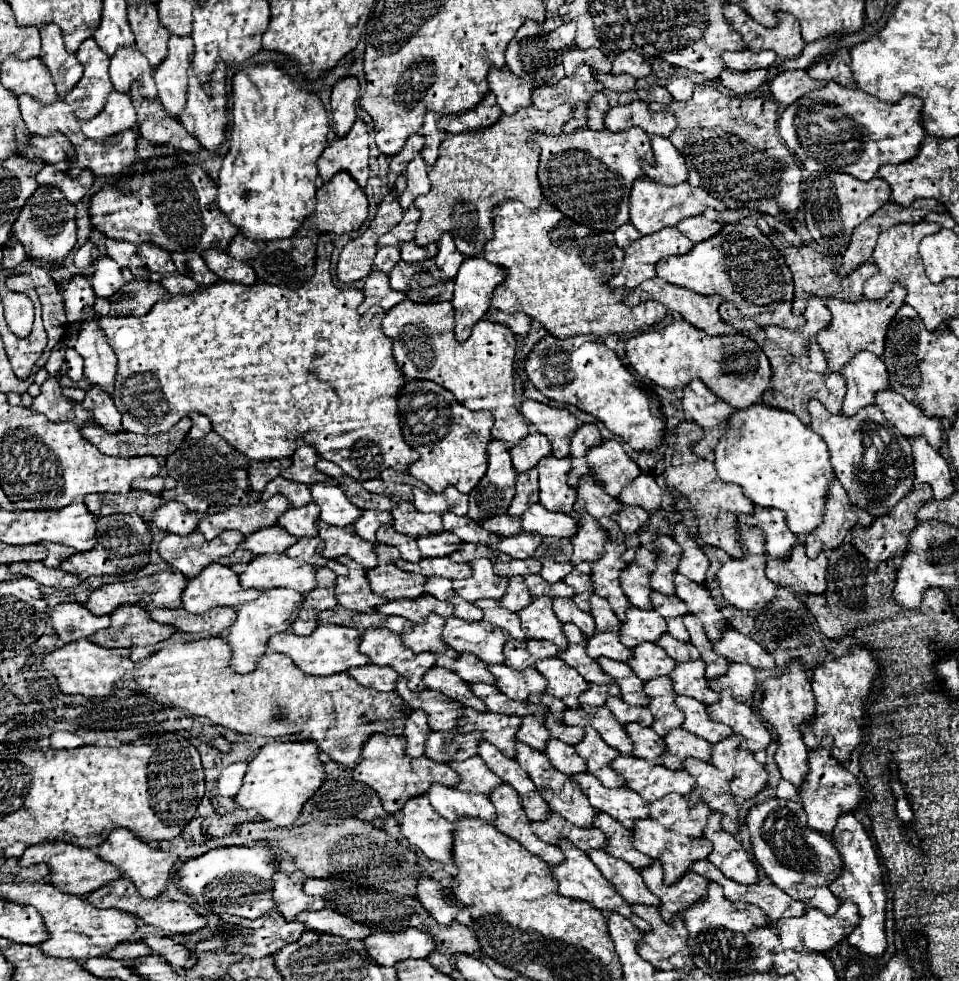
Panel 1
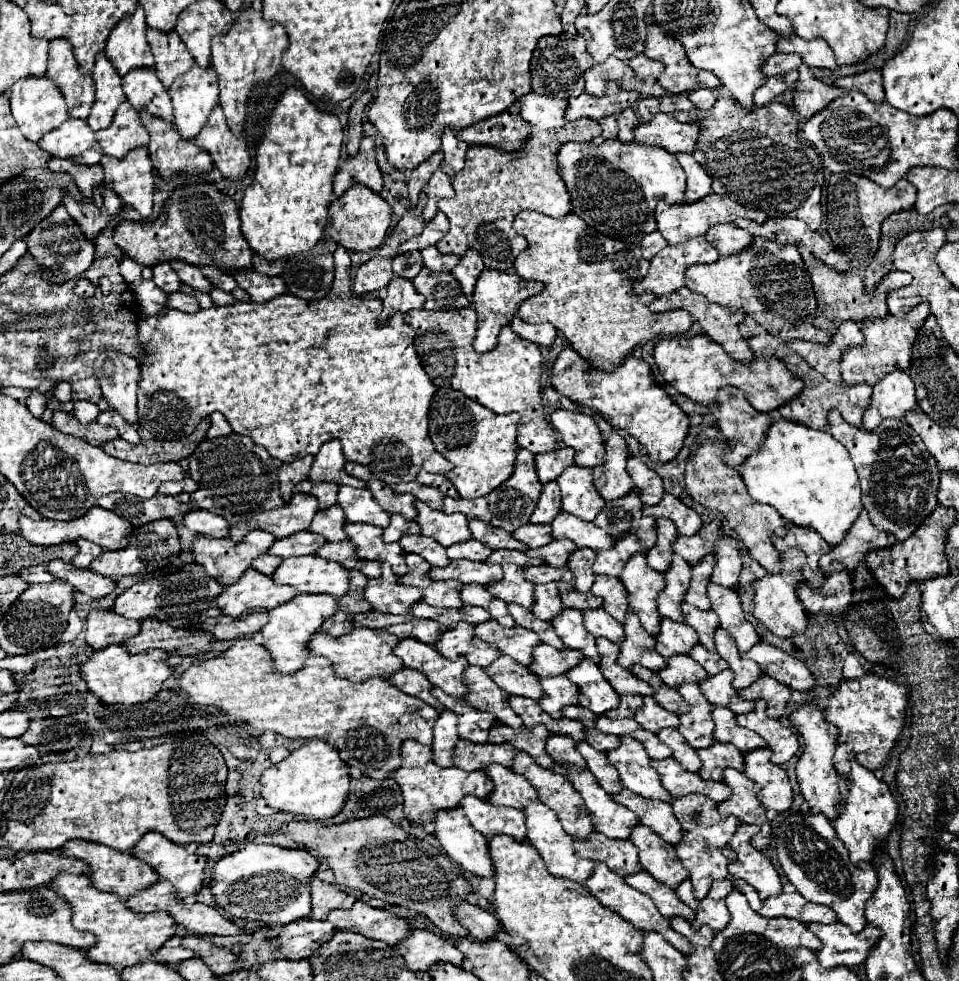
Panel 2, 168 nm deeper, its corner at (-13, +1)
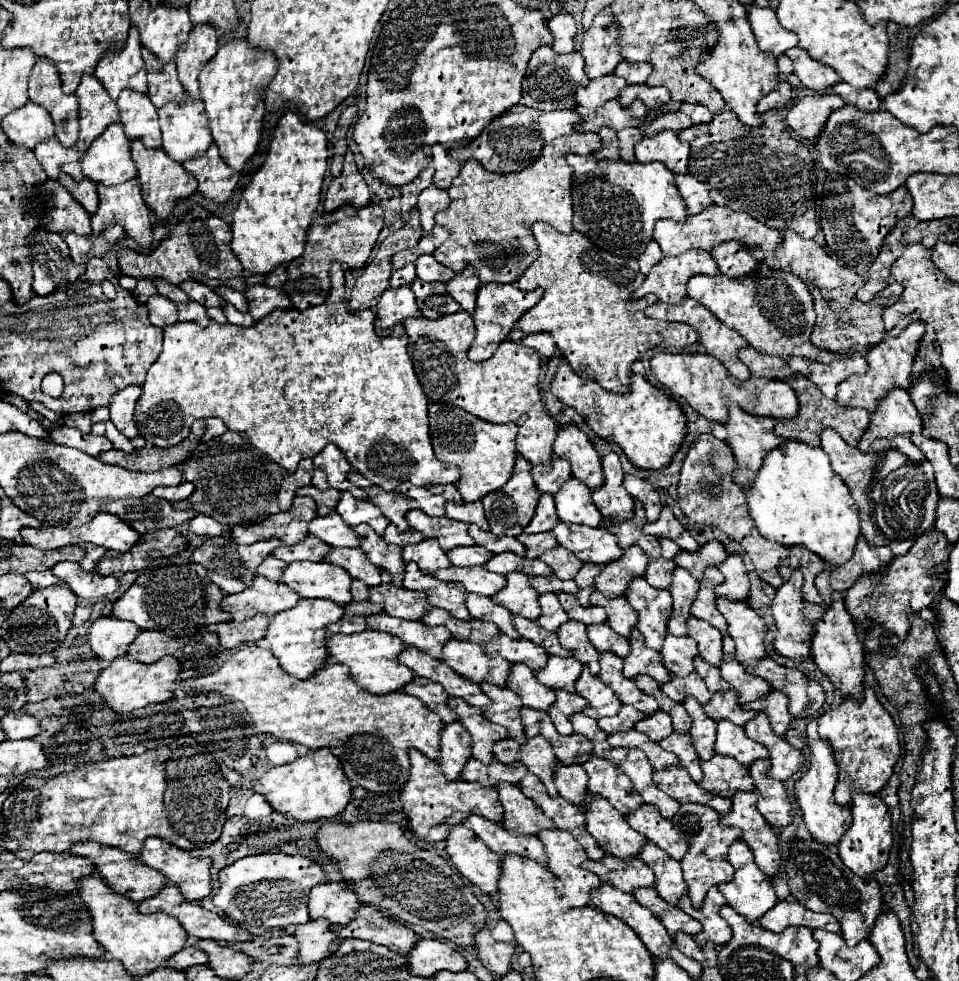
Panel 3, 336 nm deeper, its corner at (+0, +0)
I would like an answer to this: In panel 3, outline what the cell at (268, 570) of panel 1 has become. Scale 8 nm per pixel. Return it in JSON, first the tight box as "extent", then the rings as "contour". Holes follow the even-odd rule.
{"extent":[282,562,352,606],"contour":[[[294,562],[284,570],[282,582],[302,598],[324,598],[342,606],[352,602],[352,576],[330,562]]]}

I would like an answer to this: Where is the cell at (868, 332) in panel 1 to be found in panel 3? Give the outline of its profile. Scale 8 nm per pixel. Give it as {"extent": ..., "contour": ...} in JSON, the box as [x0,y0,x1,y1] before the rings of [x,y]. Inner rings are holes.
{"extent":[836,322,926,412],"contour":[[[914,322],[906,330],[902,330],[898,338],[886,338],[884,342],[874,346],[874,350],[866,354],[870,370],[858,378],[848,378],[846,382],[842,382],[842,386],[838,386],[836,402],[844,408],[864,408],[868,412],[874,412],[878,406],[878,400],[884,398],[892,388],[908,390],[912,386],[912,374],[914,374],[912,364],[920,346],[918,340],[924,336],[924,332],[926,332],[926,324]]]}

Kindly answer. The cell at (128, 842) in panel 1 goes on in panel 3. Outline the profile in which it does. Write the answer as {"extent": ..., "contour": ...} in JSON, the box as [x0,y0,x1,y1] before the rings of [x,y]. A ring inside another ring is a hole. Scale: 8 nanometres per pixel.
{"extent":[140,838,212,902],"contour":[[[148,838],[140,860],[160,870],[170,884],[182,890],[182,896],[190,902],[204,900],[212,892],[212,878],[210,878],[210,858],[194,858],[186,850],[162,840],[162,838]]]}

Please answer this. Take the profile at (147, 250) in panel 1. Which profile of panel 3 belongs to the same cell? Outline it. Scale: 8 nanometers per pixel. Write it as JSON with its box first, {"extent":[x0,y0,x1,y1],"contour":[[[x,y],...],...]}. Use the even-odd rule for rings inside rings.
{"extent":[180,282,226,308],"contour":[[[184,282],[180,288],[190,296],[190,300],[194,300],[194,302],[206,306],[206,308],[210,308],[210,306],[224,308],[224,306],[226,306],[226,302],[224,302],[212,288],[202,286],[202,284],[198,284],[198,282]]]}

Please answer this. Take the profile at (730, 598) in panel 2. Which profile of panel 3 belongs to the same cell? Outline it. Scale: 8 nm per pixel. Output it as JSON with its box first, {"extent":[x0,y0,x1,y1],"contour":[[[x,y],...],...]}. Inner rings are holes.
{"extent":[718,598,766,666],"contour":[[[718,598],[718,610],[728,622],[728,632],[736,642],[736,658],[740,664],[756,666],[766,654],[766,624],[764,620],[746,604],[730,602]]]}

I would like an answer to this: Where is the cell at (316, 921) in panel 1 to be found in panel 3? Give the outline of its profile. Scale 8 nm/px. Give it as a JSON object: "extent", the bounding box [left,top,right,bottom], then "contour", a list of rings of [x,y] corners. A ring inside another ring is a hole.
{"extent":[332,906,420,956],"contour":[[[360,906],[358,918],[346,926],[332,926],[334,934],[338,934],[340,940],[346,938],[358,938],[368,940],[380,946],[390,948],[392,952],[398,952],[402,956],[408,956],[410,950],[416,946],[420,936],[412,932],[406,924],[396,922],[394,918],[384,916],[376,906]]]}

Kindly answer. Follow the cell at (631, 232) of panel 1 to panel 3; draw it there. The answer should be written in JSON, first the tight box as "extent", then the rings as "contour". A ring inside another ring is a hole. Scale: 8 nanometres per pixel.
{"extent":[638,242,664,274],"contour":[[[650,242],[650,246],[646,248],[646,252],[638,258],[638,264],[640,264],[642,274],[648,274],[652,270],[652,266],[656,266],[662,258],[664,258],[664,254],[662,254],[660,246],[656,242]]]}

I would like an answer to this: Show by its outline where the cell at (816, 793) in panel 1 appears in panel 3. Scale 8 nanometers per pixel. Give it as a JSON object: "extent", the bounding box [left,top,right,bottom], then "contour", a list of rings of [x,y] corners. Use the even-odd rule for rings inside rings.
{"extent":[838,794,892,876],"contour":[[[852,794],[852,816],[854,822],[844,838],[838,842],[838,852],[842,862],[856,874],[856,876],[870,876],[882,870],[888,864],[890,848],[892,848],[892,822],[888,806],[874,794]]]}

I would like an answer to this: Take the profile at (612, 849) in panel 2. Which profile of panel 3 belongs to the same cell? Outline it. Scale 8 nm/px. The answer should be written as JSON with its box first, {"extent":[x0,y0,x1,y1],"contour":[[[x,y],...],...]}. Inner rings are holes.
{"extent":[584,854,656,894],"contour":[[[606,854],[600,862],[586,860],[584,866],[586,870],[598,874],[602,882],[626,894],[632,894],[636,888],[654,888],[656,882],[654,872],[640,858],[634,858],[634,862],[622,862],[620,858]]]}

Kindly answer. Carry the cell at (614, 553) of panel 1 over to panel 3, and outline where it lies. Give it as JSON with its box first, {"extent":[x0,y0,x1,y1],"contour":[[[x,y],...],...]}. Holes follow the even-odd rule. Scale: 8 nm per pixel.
{"extent":[626,578,672,650],"contour":[[[634,578],[626,592],[626,600],[638,610],[638,630],[642,632],[646,646],[662,650],[662,642],[668,634],[668,620],[672,616],[670,592],[652,588],[644,578]]]}

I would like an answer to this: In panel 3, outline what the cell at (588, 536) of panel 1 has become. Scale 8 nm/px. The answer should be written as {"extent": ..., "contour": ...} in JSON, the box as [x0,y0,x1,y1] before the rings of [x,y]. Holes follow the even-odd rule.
{"extent":[596,546,648,598],"contour":[[[630,546],[626,554],[618,562],[610,562],[610,566],[602,566],[600,576],[596,578],[596,588],[606,598],[618,598],[626,594],[626,586],[634,578],[642,578],[646,574],[648,556],[640,546]]]}

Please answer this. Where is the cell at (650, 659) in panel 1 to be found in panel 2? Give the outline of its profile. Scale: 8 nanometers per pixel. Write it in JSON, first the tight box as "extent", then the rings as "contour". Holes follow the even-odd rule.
{"extent":[657,655,707,685],"contour":[[[673,655],[667,657],[667,665],[657,671],[659,679],[669,685],[681,685],[681,683],[699,683],[703,677],[707,677],[707,671],[699,667],[689,655]]]}

